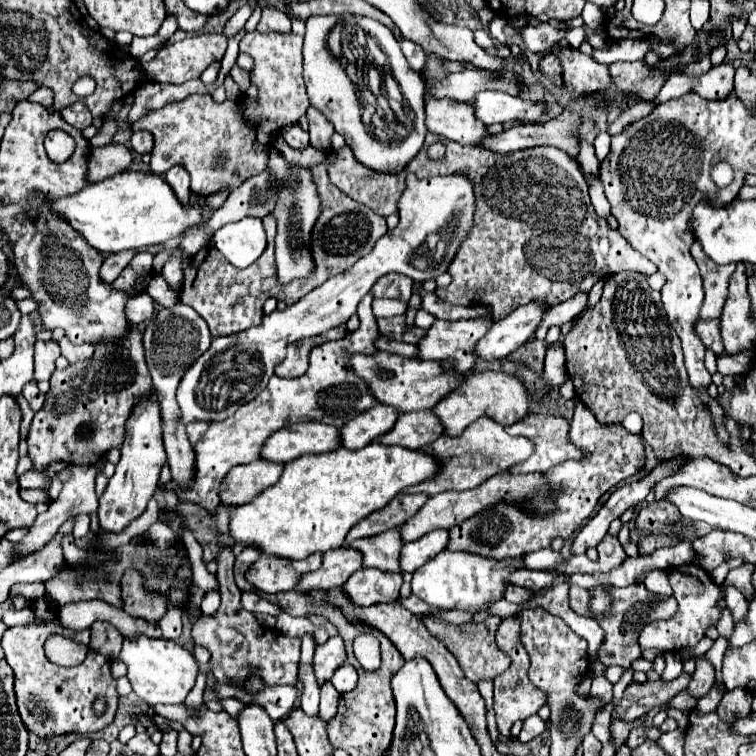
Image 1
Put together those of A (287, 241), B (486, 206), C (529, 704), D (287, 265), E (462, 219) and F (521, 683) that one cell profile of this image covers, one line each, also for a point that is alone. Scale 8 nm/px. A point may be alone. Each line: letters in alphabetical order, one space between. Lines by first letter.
A D
B
C F
E

